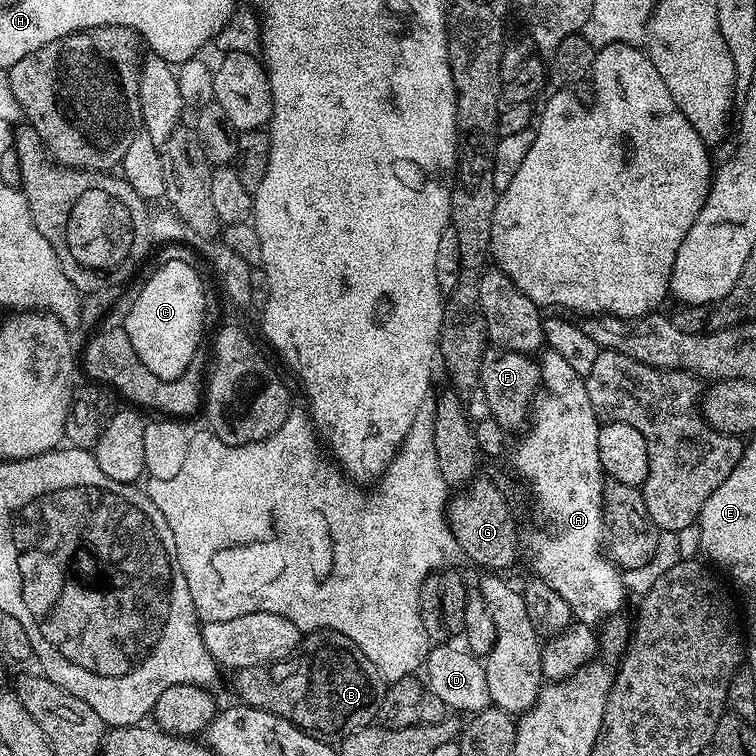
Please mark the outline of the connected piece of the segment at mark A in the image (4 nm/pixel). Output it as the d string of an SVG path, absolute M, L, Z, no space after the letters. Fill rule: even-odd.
M545 351L539 357L542 391L535 397L530 409L530 423L524 437L511 449L512 464L518 475L532 483L532 500L536 508L544 512L545 528L523 533L522 556L532 567L531 575L546 583L566 600L573 617L581 624L596 626L599 620L612 616L624 604L624 580L621 569L608 559L606 529L604 527L604 467L598 458L598 430L601 421L590 406L590 394L586 394L584 377L576 375L559 354Z

